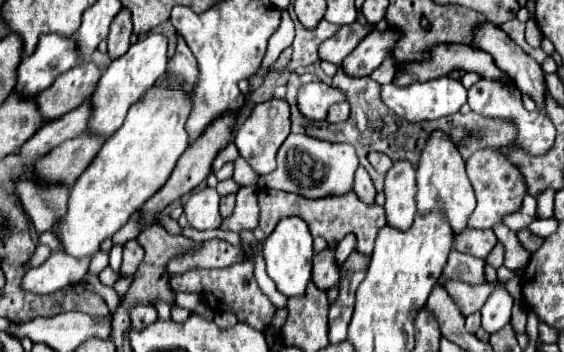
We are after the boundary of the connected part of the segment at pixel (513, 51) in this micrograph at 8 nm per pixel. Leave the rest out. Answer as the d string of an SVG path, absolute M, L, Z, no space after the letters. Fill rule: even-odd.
M493 24L481 26L481 30L477 30L475 42L475 46L491 54L497 68L507 72L517 84L517 88L523 94L529 94L535 104L543 110L545 78L541 66L531 56L527 56L503 30Z

